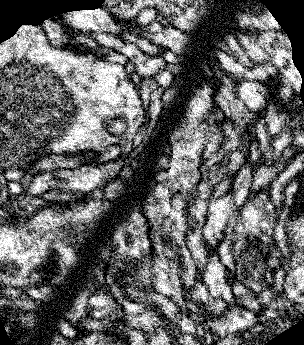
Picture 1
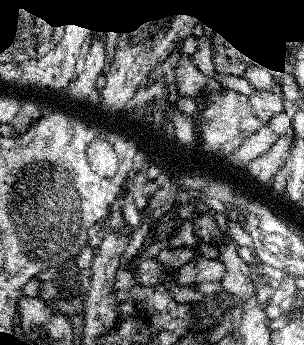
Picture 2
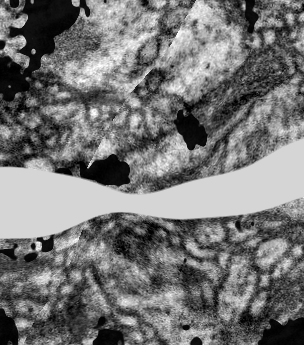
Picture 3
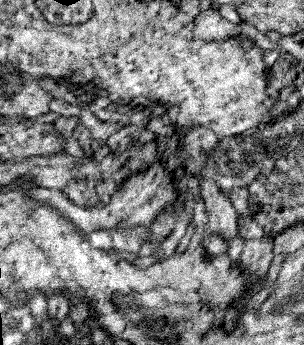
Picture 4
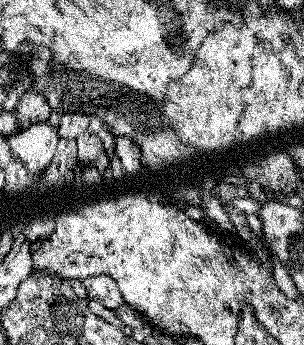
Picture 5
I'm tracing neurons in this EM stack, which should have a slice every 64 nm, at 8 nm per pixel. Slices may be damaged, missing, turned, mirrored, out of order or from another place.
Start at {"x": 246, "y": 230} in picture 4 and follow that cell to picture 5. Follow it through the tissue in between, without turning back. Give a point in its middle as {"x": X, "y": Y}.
{"x": 88, "y": 150}

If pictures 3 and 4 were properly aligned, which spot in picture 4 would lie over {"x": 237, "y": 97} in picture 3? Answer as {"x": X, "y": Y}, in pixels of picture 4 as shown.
{"x": 258, "y": 153}

